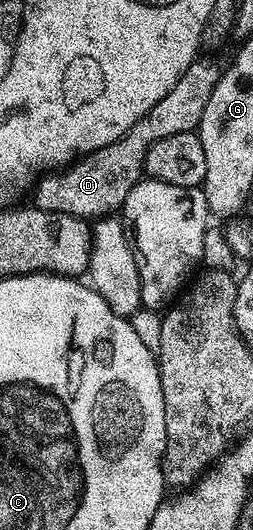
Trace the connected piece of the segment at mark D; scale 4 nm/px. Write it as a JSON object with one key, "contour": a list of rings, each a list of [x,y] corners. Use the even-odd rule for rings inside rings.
{"contour":[[[196,59],[190,67],[173,83],[173,87],[144,117],[137,119],[119,141],[109,143],[92,153],[78,158],[62,171],[48,172],[34,182],[35,199],[33,205],[47,212],[64,213],[82,219],[98,219],[122,210],[129,191],[144,176],[146,153],[158,140],[171,135],[198,130],[201,115],[213,95],[221,76],[221,65],[215,61]]]}

